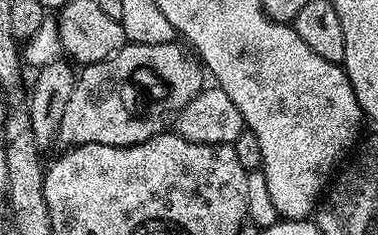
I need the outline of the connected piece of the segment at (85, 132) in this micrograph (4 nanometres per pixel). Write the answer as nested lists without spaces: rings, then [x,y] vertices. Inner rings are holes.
[[[179,41],[166,44],[134,44],[128,42],[121,50],[114,52],[98,64],[90,64],[79,71],[74,92],[70,92],[70,101],[66,104],[66,113],[62,115],[59,141],[65,147],[81,146],[87,142],[110,144],[111,146],[133,146],[165,133],[164,121],[175,119],[194,96],[205,89],[206,74],[201,63],[195,57],[184,55],[185,47]]]

